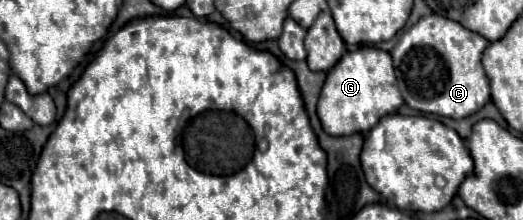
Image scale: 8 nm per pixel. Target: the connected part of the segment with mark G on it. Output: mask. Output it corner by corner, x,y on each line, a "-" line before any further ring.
359,47
357,51
347,53
327,73
327,81
317,103
317,115
323,129
335,137
345,137
351,133
367,135
381,117
397,113
401,105
403,97
397,87
391,55
375,47

